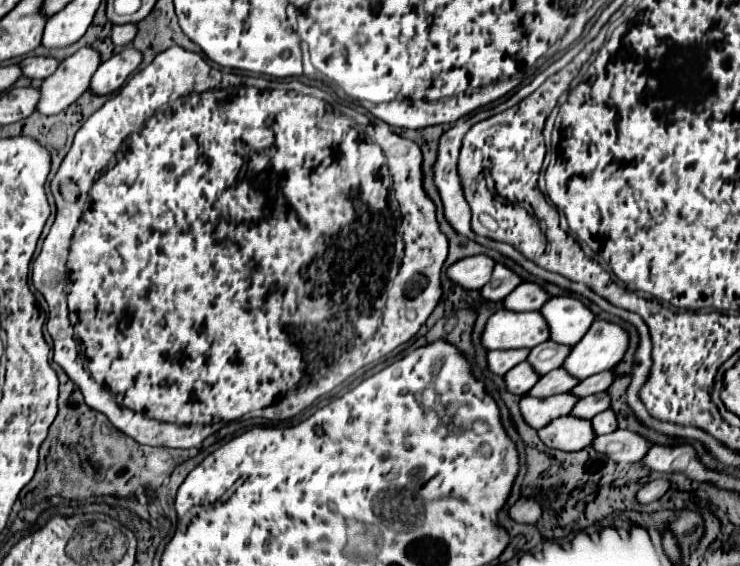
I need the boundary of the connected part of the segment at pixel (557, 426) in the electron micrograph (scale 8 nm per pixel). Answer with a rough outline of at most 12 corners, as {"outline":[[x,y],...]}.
{"outline":[[554,419],[538,435],[548,447],[582,451],[596,439],[592,421]]}

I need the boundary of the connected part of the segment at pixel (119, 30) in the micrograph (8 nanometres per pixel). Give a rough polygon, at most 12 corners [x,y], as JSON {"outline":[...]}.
{"outline":[[114,25],[112,41],[126,47],[138,35],[138,25]]}

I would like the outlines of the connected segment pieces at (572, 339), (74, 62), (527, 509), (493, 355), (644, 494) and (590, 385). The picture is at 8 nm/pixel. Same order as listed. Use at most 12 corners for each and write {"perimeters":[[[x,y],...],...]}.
{"perimeters":[[[552,297],[542,309],[550,339],[576,345],[594,313],[576,297]],[[84,47],[44,79],[38,111],[56,115],[90,91],[100,53]],[[520,499],[510,517],[520,523],[536,523],[542,505],[536,499]],[[530,349],[490,351],[488,365],[496,375],[506,375],[526,361]],[[668,479],[650,481],[638,491],[640,503],[660,499],[668,489]],[[614,371],[596,373],[580,381],[574,395],[588,397],[606,391],[616,379]]]}

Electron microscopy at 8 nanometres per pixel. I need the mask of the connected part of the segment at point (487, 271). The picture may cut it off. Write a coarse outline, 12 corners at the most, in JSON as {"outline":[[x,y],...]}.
{"outline":[[488,255],[466,257],[446,275],[464,289],[482,289],[494,269]]}

